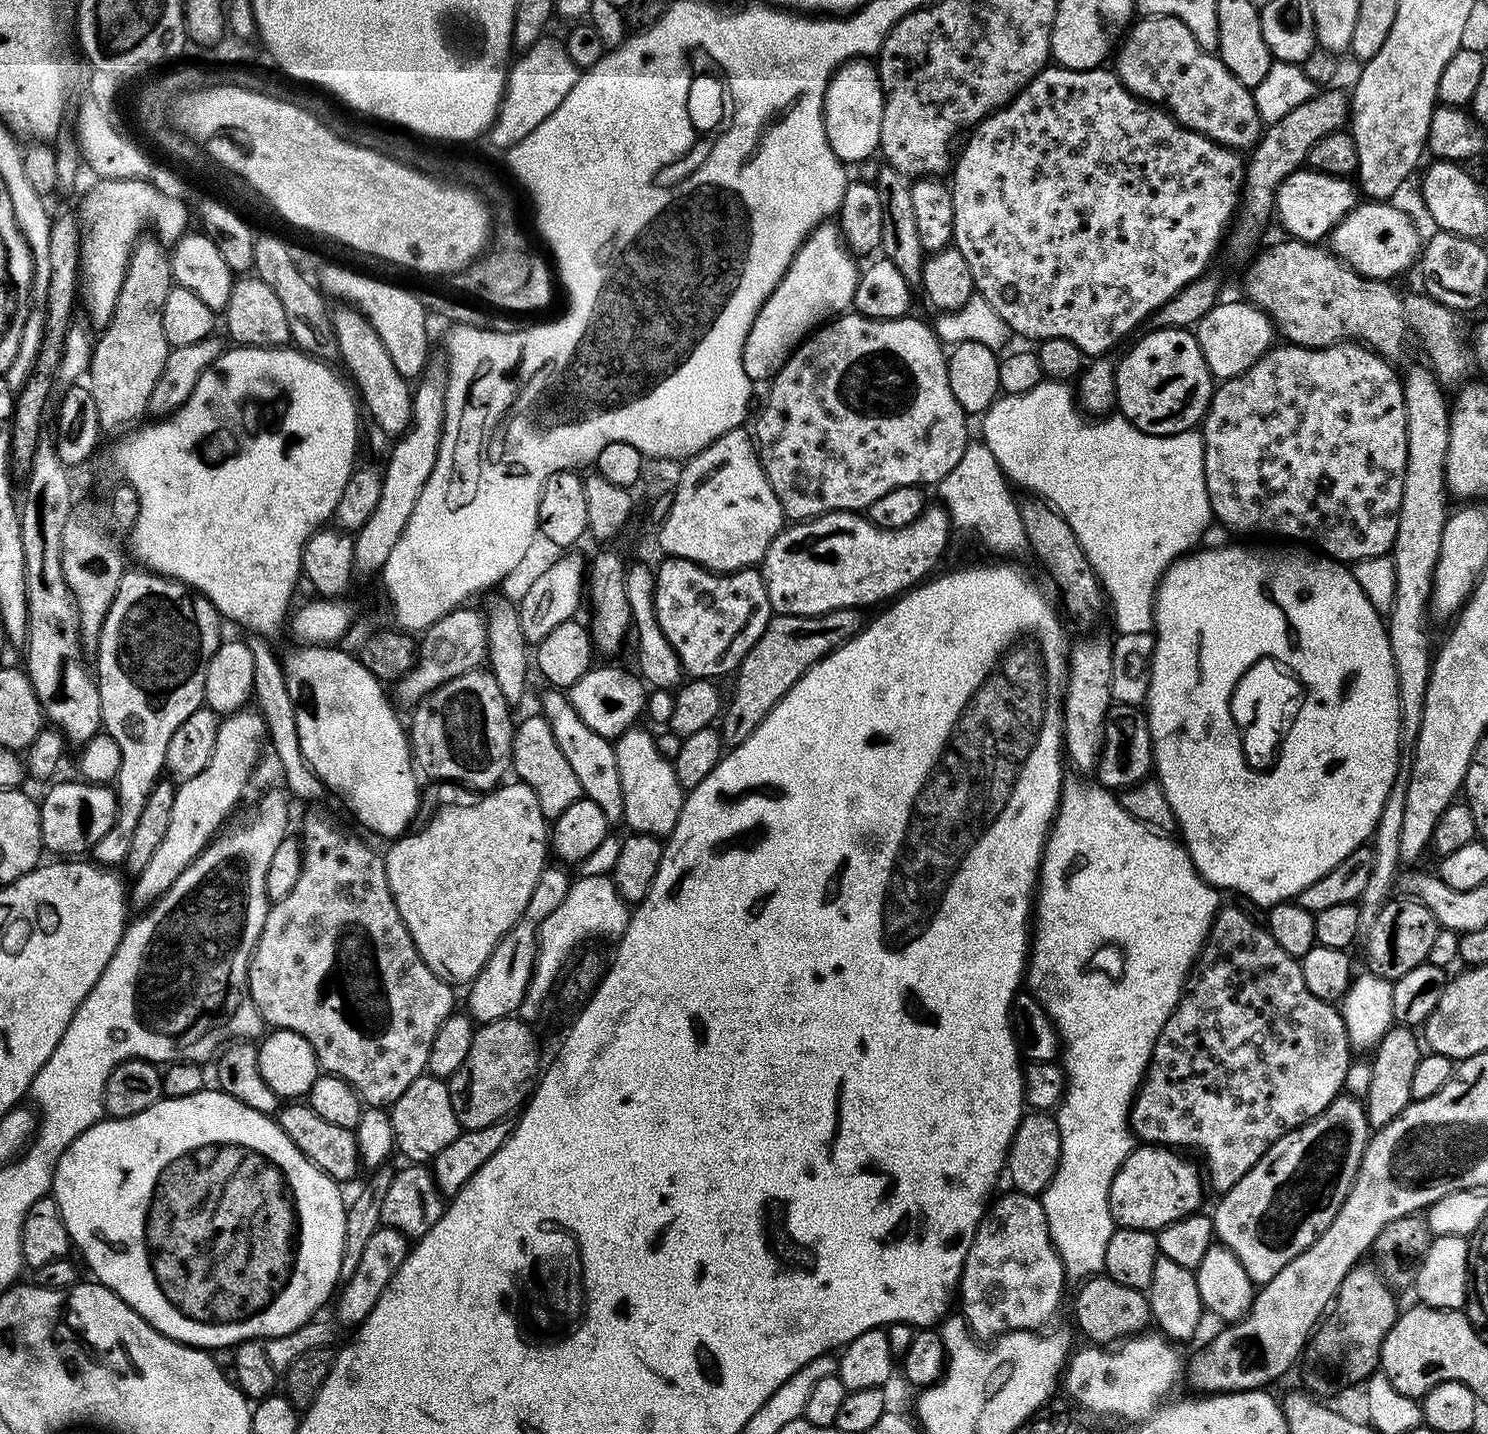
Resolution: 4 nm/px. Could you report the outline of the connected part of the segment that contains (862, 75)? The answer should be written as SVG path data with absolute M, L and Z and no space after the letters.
M853 58L832 73L824 95L824 125L828 145L845 165L860 164L877 155L882 134L884 91L877 65L868 58Z

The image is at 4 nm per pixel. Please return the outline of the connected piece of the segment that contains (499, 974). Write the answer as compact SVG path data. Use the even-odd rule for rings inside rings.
M546 866L542 870L538 882L534 882L534 894L530 894L530 902L526 902L526 910L520 915L520 920L500 939L484 969L470 981L466 1012L473 1021L489 1024L491 1020L501 1020L504 1016L513 1015L523 1002L536 966L540 924L558 909L570 885L570 877L563 872L563 867L560 868Z

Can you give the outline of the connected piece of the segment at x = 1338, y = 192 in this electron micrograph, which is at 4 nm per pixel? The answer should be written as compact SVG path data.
M1315 170L1291 172L1276 191L1274 216L1294 240L1320 242L1358 203L1358 188L1351 179Z

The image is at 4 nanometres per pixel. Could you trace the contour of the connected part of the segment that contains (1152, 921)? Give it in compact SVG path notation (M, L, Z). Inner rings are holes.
M1068 779L1063 781L1060 807L1055 820L1052 821L1052 827L1048 829L1048 840L1044 843L1044 856L1040 860L1040 875L1034 897L1034 923L1030 928L1030 951L1026 965L1027 991L1031 992L1035 1000L1046 1010L1052 1024L1060 1033L1062 1045L1062 1067L1066 1083L1064 1099L1060 1101L1054 1112L1056 1125L1060 1131L1062 1150L1058 1170L1044 1189L1042 1199L1052 1244L1060 1256L1065 1273L1071 1279L1073 1276L1076 1282L1104 1272L1106 1246L1114 1231L1108 1205L1110 1182L1134 1147L1134 1135L1130 1127L1130 1109L1138 1095L1140 1081L1143 1080L1145 1072L1152 1063L1152 1051L1156 1045L1156 1039L1160 1036L1162 1026L1166 1026L1170 1014L1176 1009L1176 1003L1180 1000L1182 989L1185 987L1193 964L1196 963L1196 957L1199 956L1201 948L1208 939L1212 920L1222 907L1221 893L1201 878L1200 871L1188 857L1188 849L1183 843L1176 841L1175 844L1171 835L1161 834L1145 821L1136 820L1130 814L1126 814L1126 810L1122 810L1119 799L1109 789L1100 787L1099 783L1091 783L1083 784L1080 780Z

